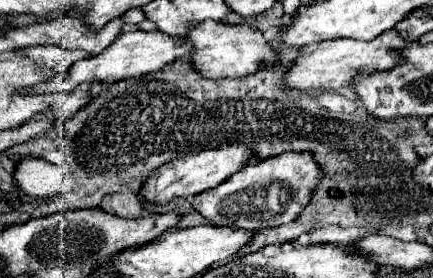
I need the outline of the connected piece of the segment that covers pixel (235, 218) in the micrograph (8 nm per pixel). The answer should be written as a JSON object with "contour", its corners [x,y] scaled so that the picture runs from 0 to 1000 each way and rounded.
{"contour":[[[644,554],[589,590],[566,590],[561,612],[529,633],[515,662],[455,698],[441,741],[492,813],[594,835],[663,806],[709,741],[714,691],[737,662],[741,612],[718,554]]]}

